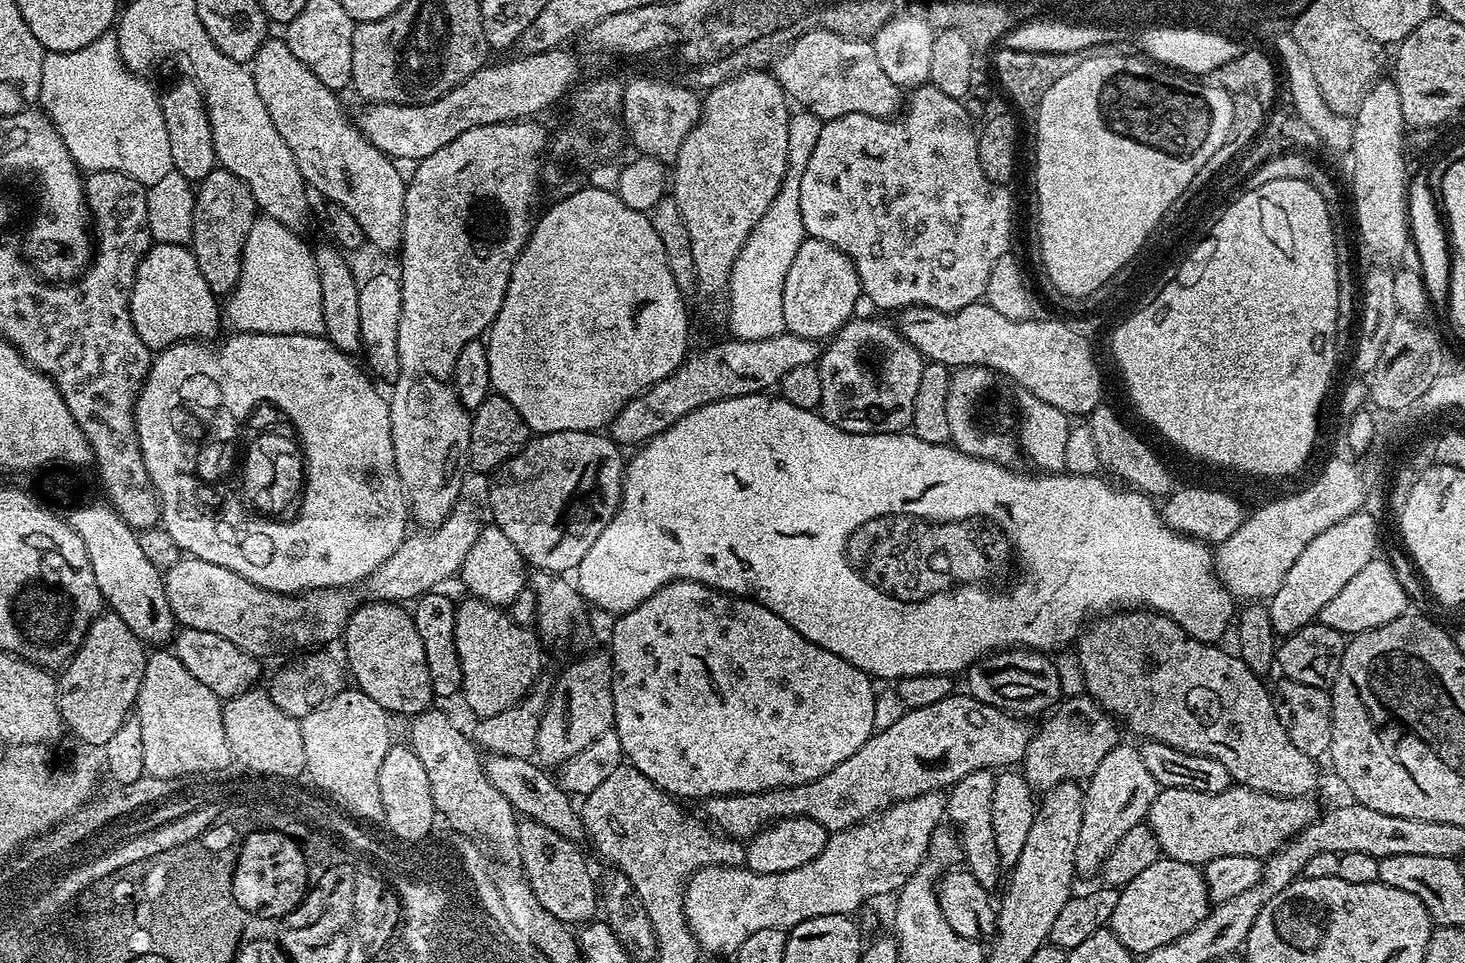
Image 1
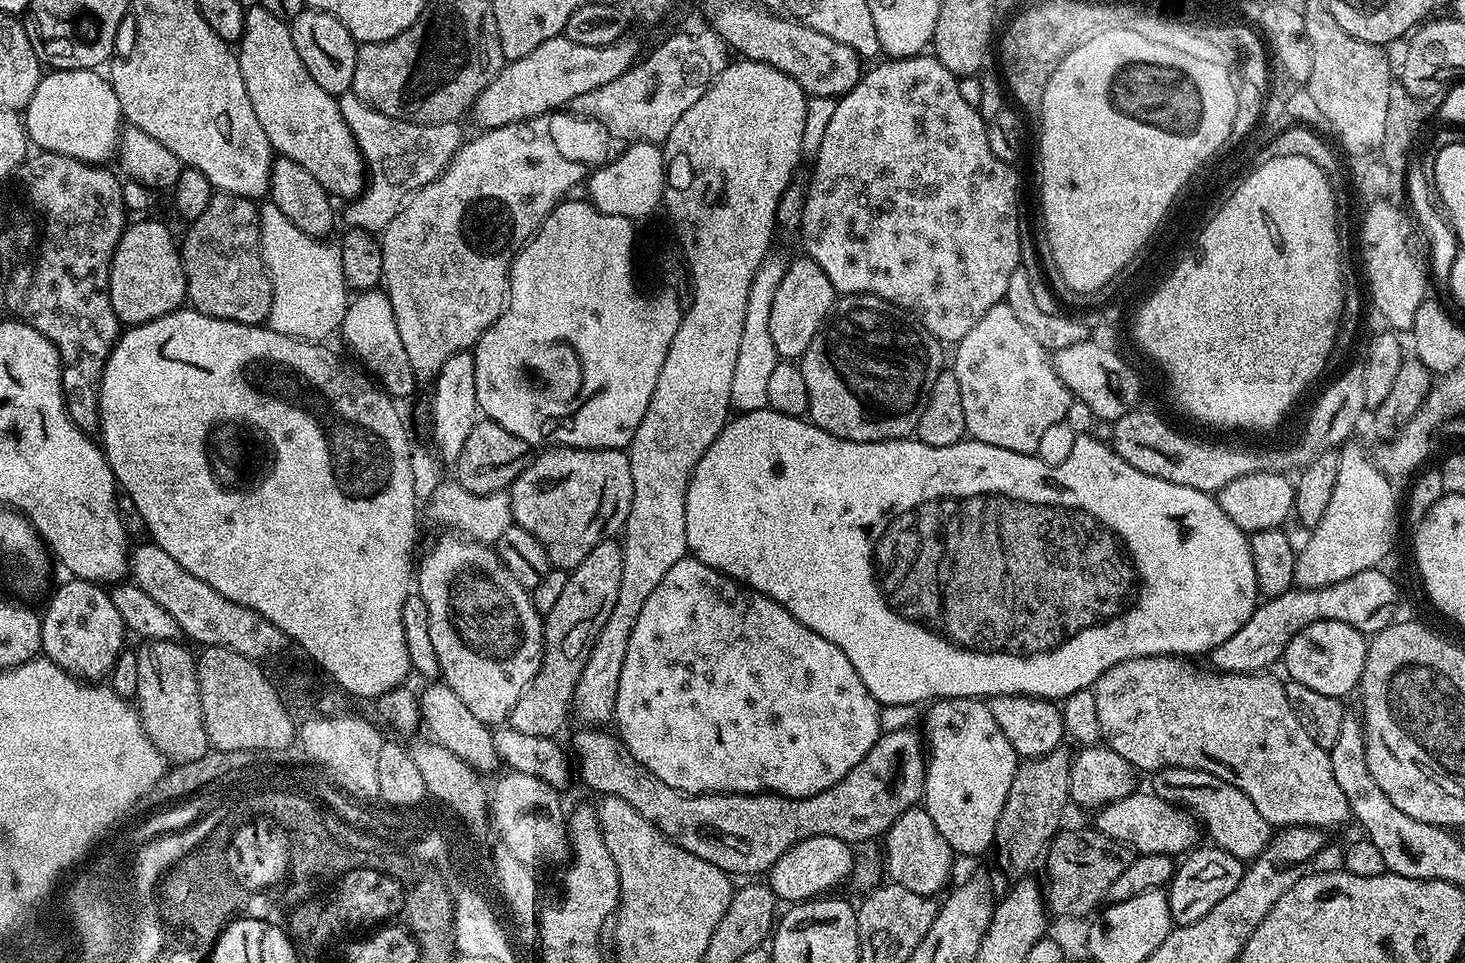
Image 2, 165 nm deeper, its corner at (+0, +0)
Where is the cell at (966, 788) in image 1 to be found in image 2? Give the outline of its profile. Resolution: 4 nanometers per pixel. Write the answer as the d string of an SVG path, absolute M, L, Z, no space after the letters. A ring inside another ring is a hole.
M980 698L929 703L922 716L923 724L927 760L922 806L934 818L938 834L946 838L953 853L980 856L993 847L998 818L1014 782L1018 767L1014 746L994 722L991 707Z

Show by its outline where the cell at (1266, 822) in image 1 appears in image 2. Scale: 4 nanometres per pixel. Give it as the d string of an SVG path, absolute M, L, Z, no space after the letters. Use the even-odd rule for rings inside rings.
M1151 790L1134 791L1126 798L1105 805L1095 816L1094 827L1097 832L1122 842L1127 848L1131 848L1133 853L1141 856L1162 853L1176 858L1193 851L1198 844L1196 839L1202 836L1201 825L1191 812L1179 804L1164 800Z

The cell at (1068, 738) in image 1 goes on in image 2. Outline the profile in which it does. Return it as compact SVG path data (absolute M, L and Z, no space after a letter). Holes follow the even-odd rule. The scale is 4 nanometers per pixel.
M1059 747L1045 756L1033 756L1025 759L1017 767L1014 774L1014 782L1010 786L1010 794L1006 794L1006 806L1002 806L1002 814L998 818L996 827L996 838L994 841L994 853L996 852L996 864L1000 867L1000 872L1004 876L1009 876L1009 881L1015 882L1032 868L1032 863L1036 859L1043 857L1047 853L1049 844L1056 837L1056 833L1061 831L1060 815L1064 812L1064 807L1069 807L1070 797L1068 795L1068 783L1070 782L1069 753L1064 753L1065 749Z

